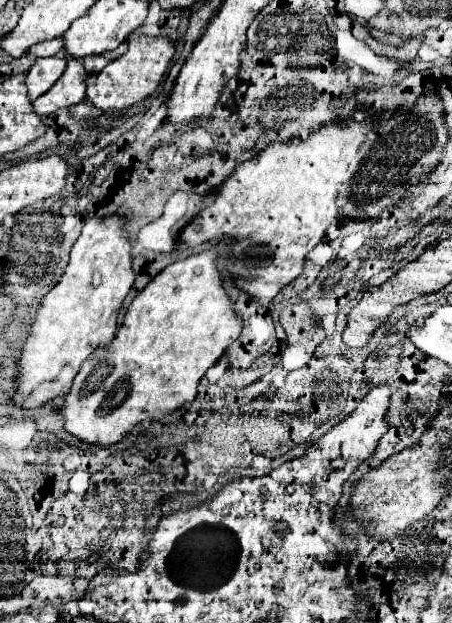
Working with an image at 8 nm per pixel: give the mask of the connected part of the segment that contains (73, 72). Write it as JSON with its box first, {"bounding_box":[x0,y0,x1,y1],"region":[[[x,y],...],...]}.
{"bounding_box":[33,59,87,117],"region":[[[69,59],[61,79],[43,97],[33,101],[35,113],[45,117],[57,109],[67,109],[71,105],[81,103],[87,91],[85,79],[87,79],[87,71],[83,67],[83,59]]]}

